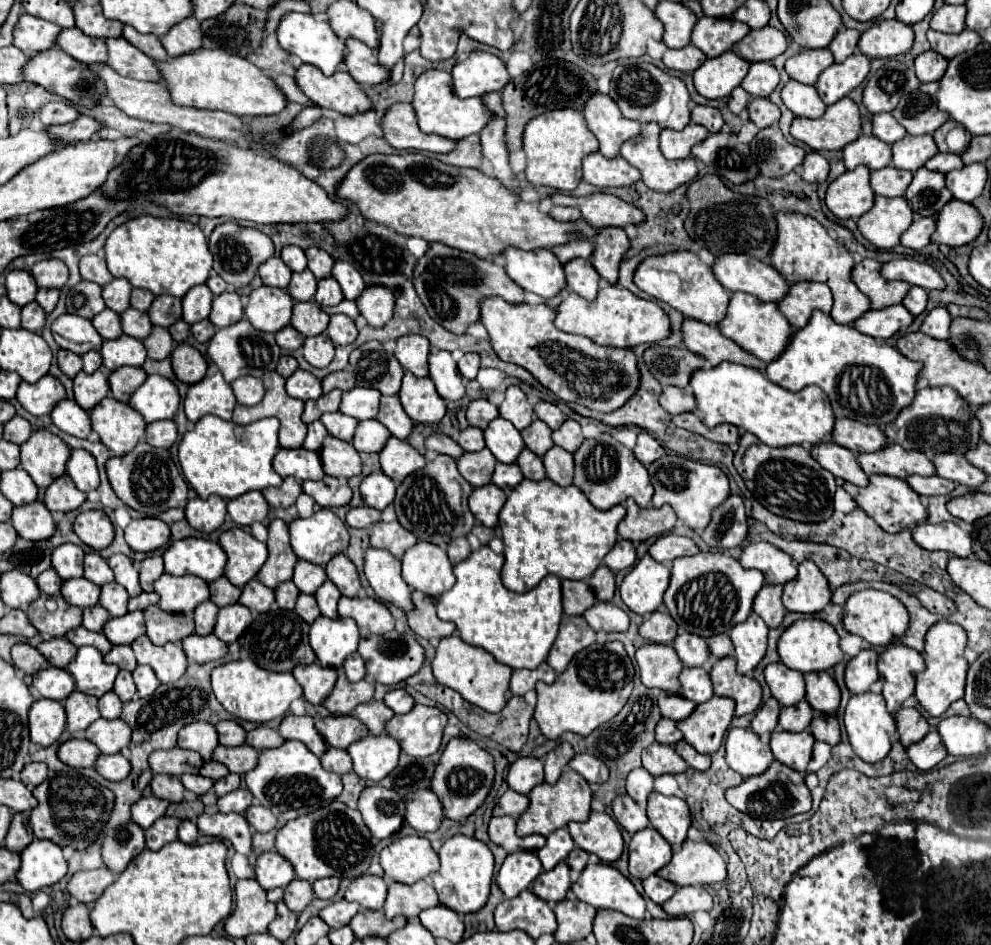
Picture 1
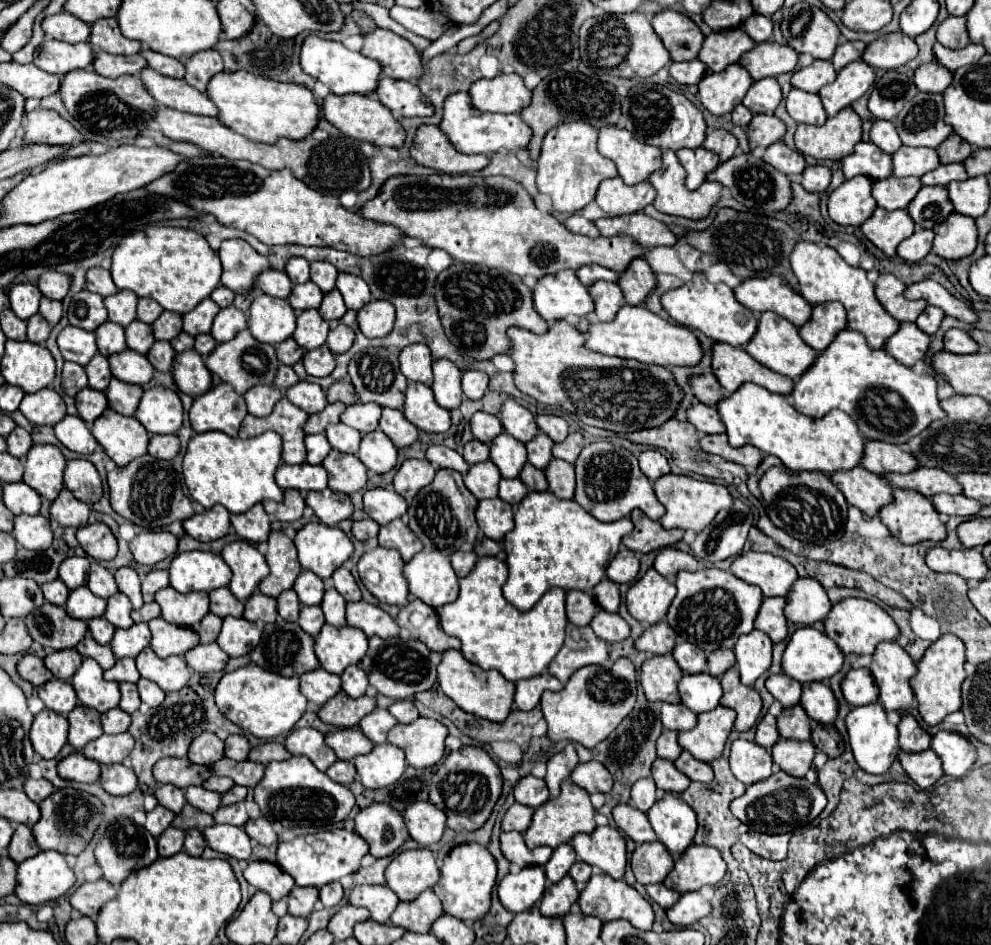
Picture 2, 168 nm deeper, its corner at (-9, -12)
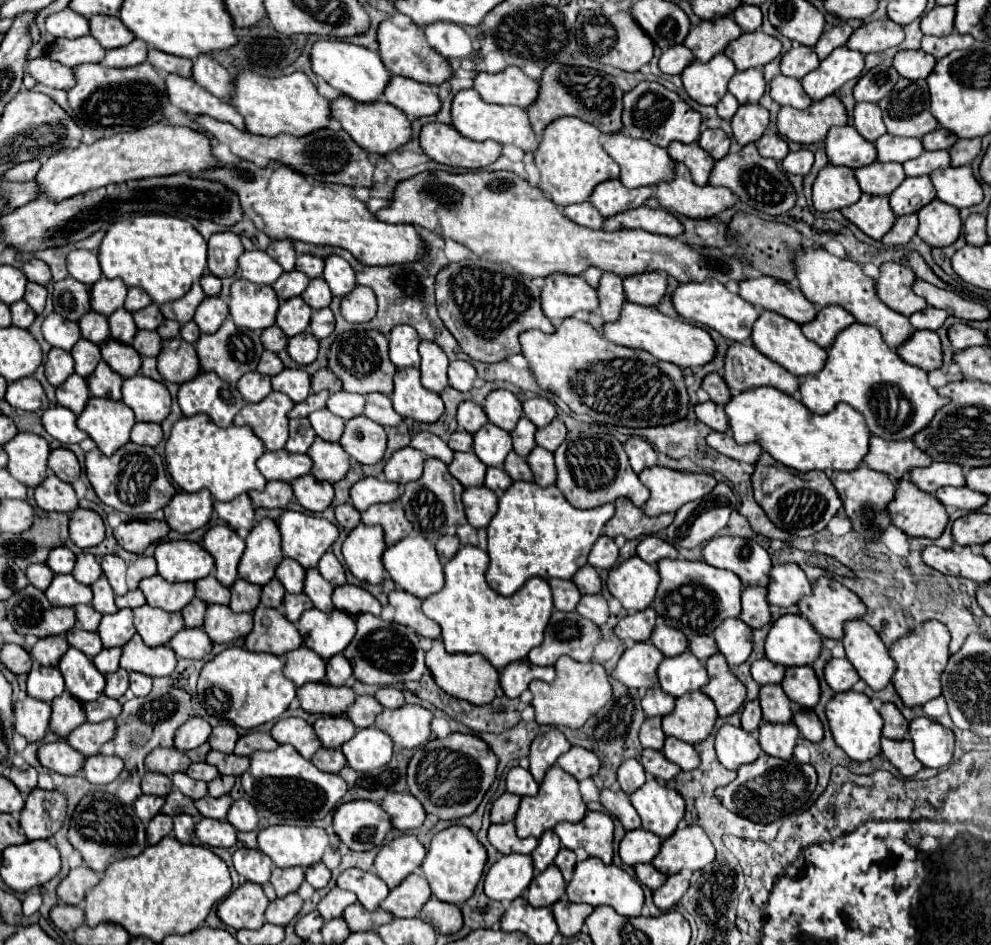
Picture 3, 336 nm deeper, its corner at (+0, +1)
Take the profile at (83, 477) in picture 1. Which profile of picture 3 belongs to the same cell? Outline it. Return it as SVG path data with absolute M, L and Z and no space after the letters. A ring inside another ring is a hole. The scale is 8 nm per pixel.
M65 447L53 449L49 453L47 467L49 467L49 471L53 471L65 483L77 481L79 479L79 473L81 473L81 465L79 465L75 453L69 451L69 449L65 449Z

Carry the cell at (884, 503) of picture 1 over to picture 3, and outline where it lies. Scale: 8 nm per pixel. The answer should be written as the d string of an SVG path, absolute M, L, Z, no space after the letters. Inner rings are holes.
M907 479L899 481L895 499L889 505L893 525L909 537L937 539L947 527L949 515L943 503L933 495L921 491Z

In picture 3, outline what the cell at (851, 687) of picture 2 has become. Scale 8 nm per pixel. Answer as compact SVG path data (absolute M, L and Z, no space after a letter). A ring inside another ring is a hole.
M831 659L825 665L825 681L835 693L849 691L859 681L859 675L855 673L853 665L847 659Z

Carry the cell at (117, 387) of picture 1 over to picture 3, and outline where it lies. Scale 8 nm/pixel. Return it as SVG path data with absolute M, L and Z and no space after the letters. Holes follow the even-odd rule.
M105 361L97 365L91 377L87 377L87 387L93 397L107 397L107 399L121 399L121 383L123 379L111 371Z

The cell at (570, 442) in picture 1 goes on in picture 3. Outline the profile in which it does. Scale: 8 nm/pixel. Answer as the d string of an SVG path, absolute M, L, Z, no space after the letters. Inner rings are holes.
M555 419L547 427L537 429L535 443L547 451L555 451L565 441L565 437L567 437L567 427L559 419Z

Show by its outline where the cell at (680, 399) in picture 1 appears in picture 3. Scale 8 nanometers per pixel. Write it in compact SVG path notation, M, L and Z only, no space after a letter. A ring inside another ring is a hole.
M713 401L707 403L699 403L695 405L695 415L699 417L699 421L703 421L707 427L711 427L713 431L721 431L725 433L729 429L729 421L725 415L725 409L715 405Z

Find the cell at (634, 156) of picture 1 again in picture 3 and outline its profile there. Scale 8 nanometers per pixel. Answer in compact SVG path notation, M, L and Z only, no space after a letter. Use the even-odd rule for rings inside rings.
M685 165L675 167L675 181L671 185L657 185L657 201L679 215L691 219L709 219L735 205L735 195L727 187L713 189L693 183Z

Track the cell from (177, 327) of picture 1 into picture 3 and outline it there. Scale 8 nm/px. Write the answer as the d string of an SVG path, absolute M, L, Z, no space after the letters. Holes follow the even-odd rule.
M163 321L159 327L157 327L157 333L163 337L163 339L175 339L179 337L179 329L181 325L177 321Z

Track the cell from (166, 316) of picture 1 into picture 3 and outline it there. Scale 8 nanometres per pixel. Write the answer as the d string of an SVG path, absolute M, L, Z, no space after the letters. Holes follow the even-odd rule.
M151 303L145 309L133 313L133 319L139 329L157 329L157 325L163 321L163 315L159 313L159 307L155 303Z

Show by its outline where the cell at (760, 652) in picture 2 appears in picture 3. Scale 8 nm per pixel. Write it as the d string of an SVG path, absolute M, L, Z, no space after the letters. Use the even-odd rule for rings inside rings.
M725 619L719 627L715 627L713 637L717 641L719 653L725 655L729 667L737 667L747 661L753 647L753 635L741 619Z

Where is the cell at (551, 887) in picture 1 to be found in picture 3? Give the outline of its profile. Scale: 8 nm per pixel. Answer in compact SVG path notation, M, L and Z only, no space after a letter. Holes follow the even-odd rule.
M549 865L543 873L539 873L527 891L527 901L533 907L551 907L565 893L565 881L561 871L555 865Z

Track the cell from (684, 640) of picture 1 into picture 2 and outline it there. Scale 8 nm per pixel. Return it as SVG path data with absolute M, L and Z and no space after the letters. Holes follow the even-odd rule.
M690 642L678 644L674 648L672 656L680 664L684 674L700 674L700 672L706 670L706 654L704 654L704 650L700 650L698 646L694 646Z

